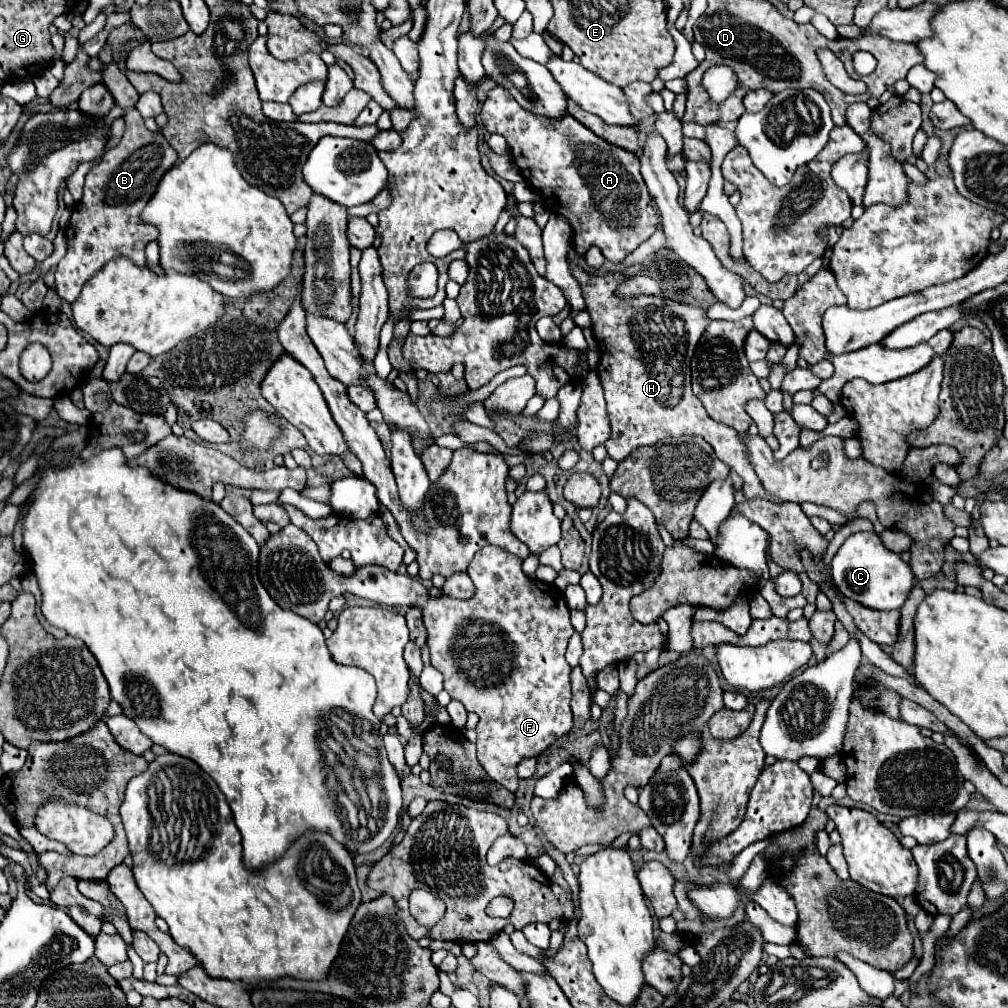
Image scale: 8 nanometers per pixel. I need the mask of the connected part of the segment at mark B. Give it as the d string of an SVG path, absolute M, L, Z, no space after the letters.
M118 62L106 64L104 84L112 92L116 104L124 110L126 130L118 146L110 148L102 158L102 164L94 166L86 174L84 196L72 210L72 220L68 226L68 250L56 268L56 292L60 298L74 302L84 284L104 268L116 256L130 258L136 266L146 266L144 248L148 242L156 240L158 230L150 224L142 224L138 220L146 200L154 194L154 184L162 178L162 172L176 162L176 150L164 140L160 132L150 132L144 126L140 112L136 110L136 102L140 92L130 84L124 72L118 68Z

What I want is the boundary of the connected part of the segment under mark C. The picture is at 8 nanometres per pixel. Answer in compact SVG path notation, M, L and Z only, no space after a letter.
M856 532L846 538L832 558L830 568L832 580L844 596L874 610L898 610L914 586L914 574L910 566L898 554L890 552L876 532Z

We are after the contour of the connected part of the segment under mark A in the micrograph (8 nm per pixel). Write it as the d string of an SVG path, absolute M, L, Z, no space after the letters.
M498 85L488 92L486 102L480 110L480 118L490 134L500 134L508 140L514 162L518 164L530 186L538 194L542 194L542 204L550 212L564 216L572 224L576 252L584 254L592 244L596 244L610 262L618 264L630 252L634 252L644 240L648 240L656 230L658 212L650 202L646 186L642 184L638 154L602 140L570 114L562 118L536 116L524 110L508 90Z

